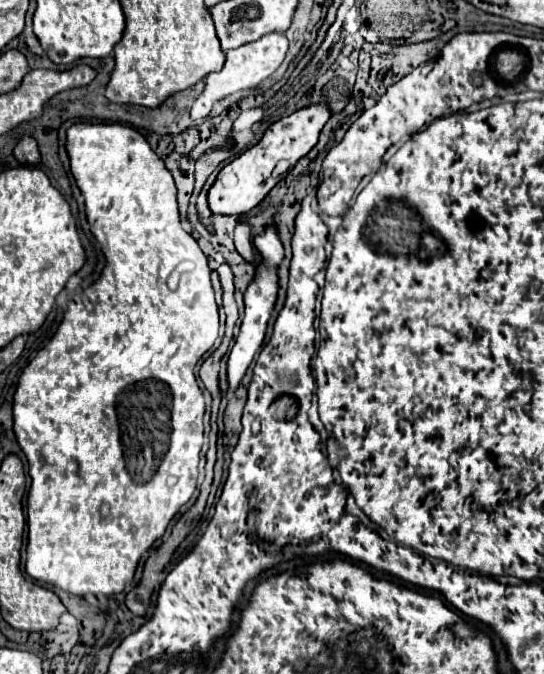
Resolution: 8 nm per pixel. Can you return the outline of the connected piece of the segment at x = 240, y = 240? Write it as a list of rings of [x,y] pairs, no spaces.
[[[240,223],[234,231],[234,245],[238,249],[238,253],[248,261],[248,263],[256,263],[256,249],[254,249],[254,235],[250,231],[250,225]]]

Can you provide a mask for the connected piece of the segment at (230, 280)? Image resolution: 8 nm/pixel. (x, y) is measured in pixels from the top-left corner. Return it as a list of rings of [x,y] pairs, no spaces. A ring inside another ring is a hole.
[[[224,263],[218,267],[218,275],[220,275],[220,283],[224,287],[224,313],[226,313],[226,289],[234,289],[234,273],[232,269]]]

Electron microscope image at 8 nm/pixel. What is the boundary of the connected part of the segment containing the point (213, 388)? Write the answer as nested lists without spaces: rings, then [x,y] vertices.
[[[224,335],[222,345],[208,357],[208,361],[204,361],[204,365],[200,369],[200,379],[204,381],[204,385],[208,387],[208,391],[212,395],[212,407],[214,409],[220,405],[220,399],[222,399],[218,375],[220,375],[220,359],[222,359],[224,353],[226,353],[226,335]]]

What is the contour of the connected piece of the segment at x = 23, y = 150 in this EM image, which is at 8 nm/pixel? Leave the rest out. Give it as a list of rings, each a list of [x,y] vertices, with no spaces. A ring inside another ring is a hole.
[[[24,135],[16,147],[14,147],[14,157],[22,163],[22,165],[38,165],[40,163],[40,151],[36,141],[30,135]]]

